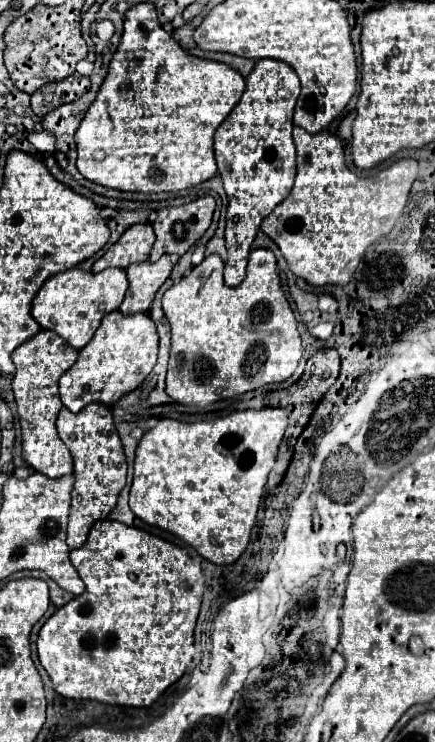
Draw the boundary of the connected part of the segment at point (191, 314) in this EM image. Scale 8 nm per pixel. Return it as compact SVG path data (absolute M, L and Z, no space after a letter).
M253 249L249 255L243 287L227 287L223 281L223 259L205 257L179 283L163 293L163 313L171 323L171 357L167 371L167 395L183 405L207 407L213 401L237 397L267 383L285 381L297 369L303 347L295 315L281 289L275 255L269 249Z

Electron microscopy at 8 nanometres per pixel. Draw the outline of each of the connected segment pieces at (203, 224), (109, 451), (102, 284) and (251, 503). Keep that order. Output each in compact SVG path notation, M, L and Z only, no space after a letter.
M211 195L199 197L187 205L181 205L181 207L167 207L167 209L157 211L157 219L151 223L157 241L151 249L149 261L157 261L163 253L181 257L185 251L189 251L199 241L199 237L209 229L211 219L213 219L213 211L215 211L215 199Z
M91 403L79 413L71 413L67 407L63 407L59 411L57 431L61 441L71 451L75 463L75 487L71 491L71 515L67 527L67 545L75 549L87 541L93 523L105 519L115 507L117 495L125 487L127 457L115 429L111 410L102 403Z
M109 267L101 273L67 269L63 273L49 277L43 283L43 287L37 291L37 295L33 299L31 313L43 329L55 331L71 347L75 347L79 351L81 347L85 347L91 341L103 315L119 309L119 305L125 297L125 291L127 291L127 277L125 277L123 269Z
M263 407L235 411L227 417L199 423L181 423L161 419L149 429L137 445L135 477L131 485L131 511L149 525L157 525L185 543L215 565L229 565L245 551L255 525L259 501L267 475L275 465L279 443L287 429L287 411L281 407Z

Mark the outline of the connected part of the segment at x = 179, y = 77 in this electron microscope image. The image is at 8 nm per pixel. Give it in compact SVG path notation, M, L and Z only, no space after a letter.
M133 5L133 9L125 13L125 31L111 59L107 77L75 133L79 153L77 169L85 179L119 191L161 193L195 187L217 175L213 137L223 119L239 103L243 89L245 79L239 71L225 63L185 53L161 27L153 5Z

